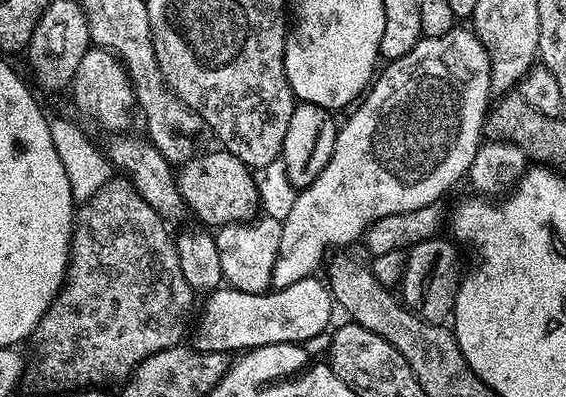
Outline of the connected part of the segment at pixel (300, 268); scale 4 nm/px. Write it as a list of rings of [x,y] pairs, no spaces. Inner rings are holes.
[[[455,28],[444,32],[444,36],[432,36],[431,38],[421,37],[418,43],[404,56],[393,59],[386,71],[379,73],[373,79],[372,85],[365,91],[364,97],[349,111],[350,119],[346,123],[337,127],[334,136],[334,147],[330,153],[328,164],[324,164],[322,170],[317,171],[309,179],[305,188],[299,189],[295,196],[295,204],[292,206],[286,219],[282,220],[282,231],[280,232],[280,252],[276,252],[276,264],[272,268],[272,278],[270,285],[273,289],[278,290],[287,288],[288,285],[294,284],[298,280],[311,277],[323,265],[327,257],[326,250],[333,251],[335,248],[346,248],[349,242],[354,242],[365,235],[366,230],[380,216],[392,216],[393,214],[403,214],[416,208],[433,206],[442,198],[458,181],[465,179],[470,172],[472,156],[476,156],[479,146],[484,141],[484,123],[486,121],[486,111],[488,109],[489,96],[492,96],[490,88],[490,57],[484,48],[484,44],[475,36],[473,29]]]

